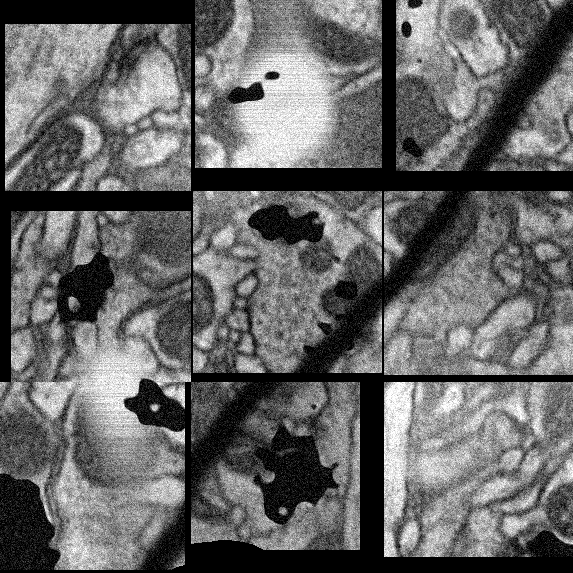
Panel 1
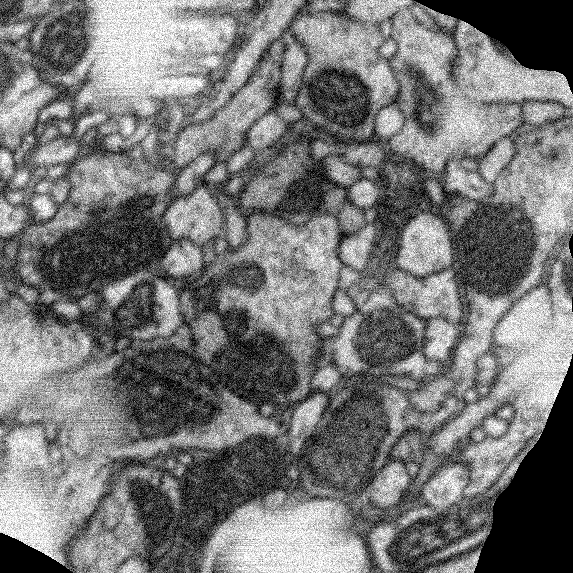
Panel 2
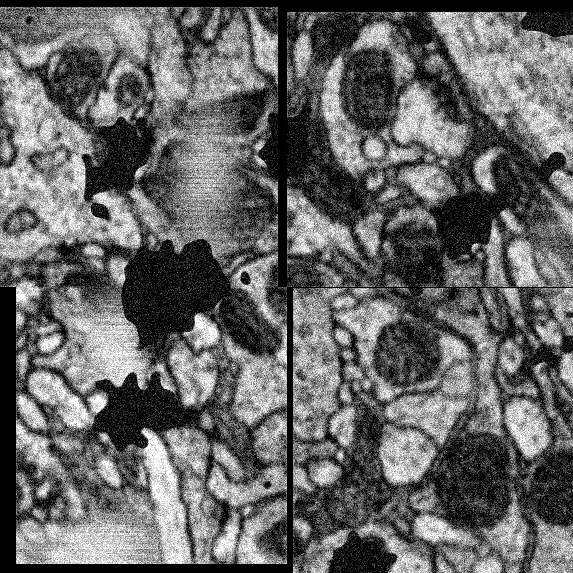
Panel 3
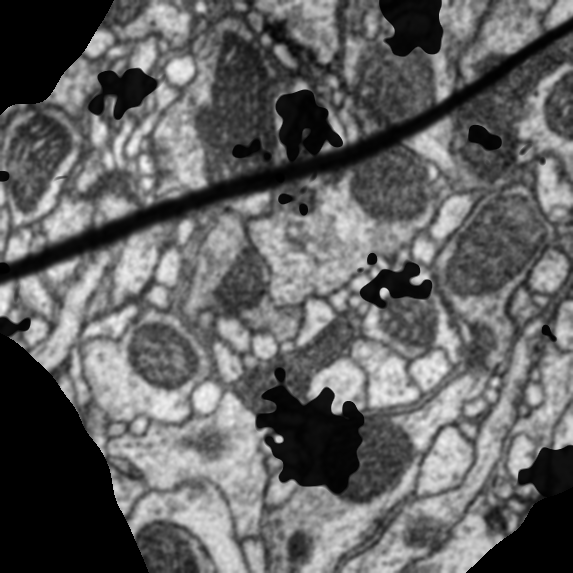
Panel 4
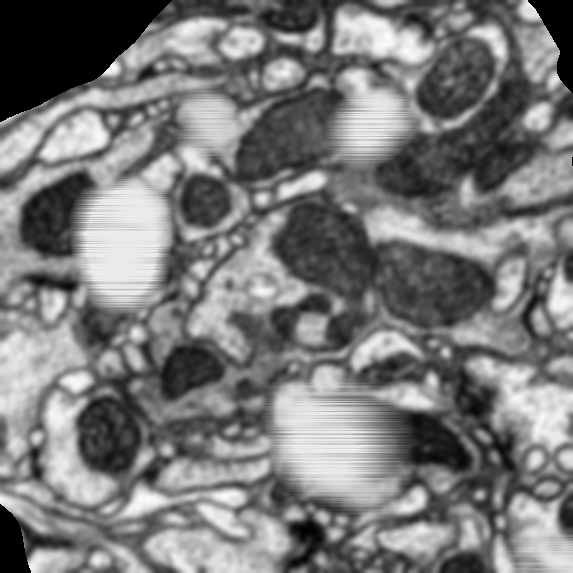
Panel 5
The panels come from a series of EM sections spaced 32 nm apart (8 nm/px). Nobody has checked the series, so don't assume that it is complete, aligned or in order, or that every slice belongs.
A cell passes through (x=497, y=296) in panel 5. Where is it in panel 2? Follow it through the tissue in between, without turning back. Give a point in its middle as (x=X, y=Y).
(x=79, y=441)

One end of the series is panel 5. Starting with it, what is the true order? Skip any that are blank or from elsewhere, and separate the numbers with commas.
5, 4, 2, 1, 3

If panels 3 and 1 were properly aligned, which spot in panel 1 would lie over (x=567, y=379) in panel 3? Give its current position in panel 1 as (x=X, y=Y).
(x=27, y=357)

